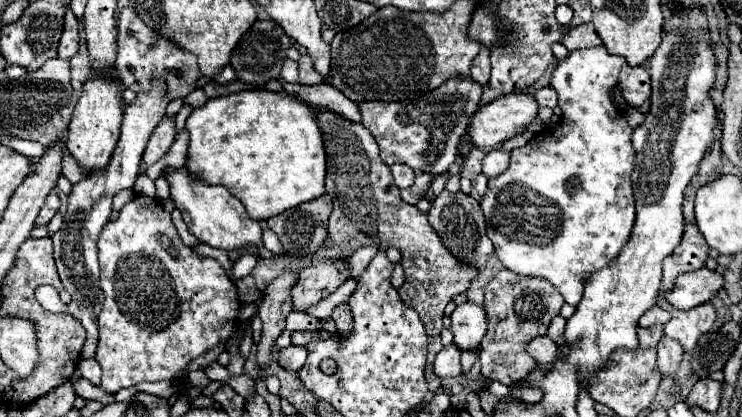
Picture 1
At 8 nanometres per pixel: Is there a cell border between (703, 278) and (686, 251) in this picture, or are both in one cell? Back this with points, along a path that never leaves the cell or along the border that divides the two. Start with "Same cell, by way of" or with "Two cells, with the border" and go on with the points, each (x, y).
Two cells, with the border (668, 299), (669, 292), (673, 291), (675, 280), (681, 274), (693, 272), (698, 267), (705, 265)

